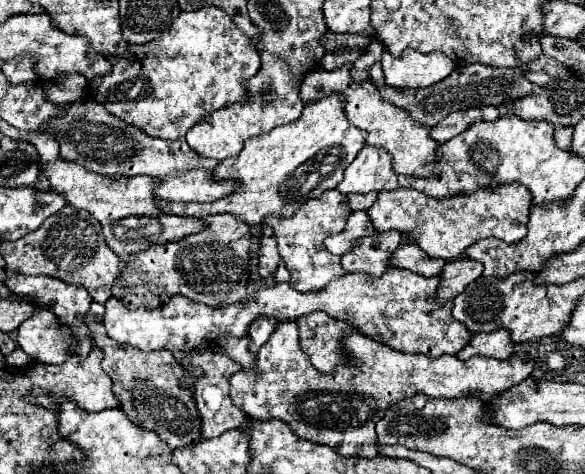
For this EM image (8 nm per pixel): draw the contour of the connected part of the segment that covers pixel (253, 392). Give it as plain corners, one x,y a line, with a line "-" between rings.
292,321
278,323
270,339
258,349
258,363
254,371
238,371
230,377
230,397
236,407
240,407
250,419
254,421
272,421
280,419
292,427
292,431
308,441
314,443
324,443
332,449
336,449
340,455
350,455
350,457
374,457
378,455
376,451
376,431
374,425
378,423
380,415
388,411
392,403
398,403
414,393
424,393
426,397
460,397
468,395
472,391
484,391
490,395
496,395
500,391
510,389
512,385
518,385
524,381
532,369
534,361
522,351
514,353
506,361
490,359
490,357
470,357
468,361
460,361
456,355
440,355
436,359
428,355
414,355
414,353
402,353
394,351
390,347
382,347
380,341
374,341
362,333
350,333
344,339
344,347
348,353
358,357
362,361
360,367
348,367
342,365
338,371
322,375
314,371
312,363
304,355
304,351
298,345
298,329

